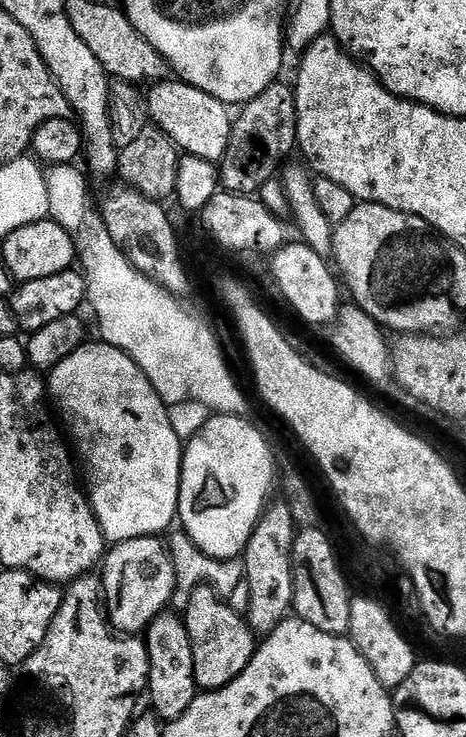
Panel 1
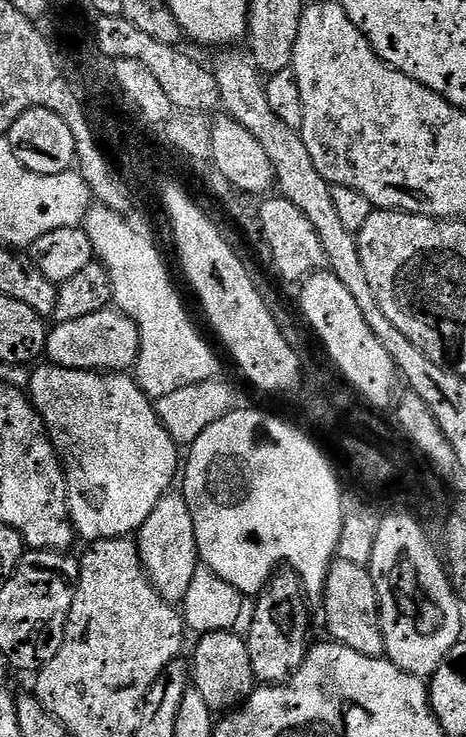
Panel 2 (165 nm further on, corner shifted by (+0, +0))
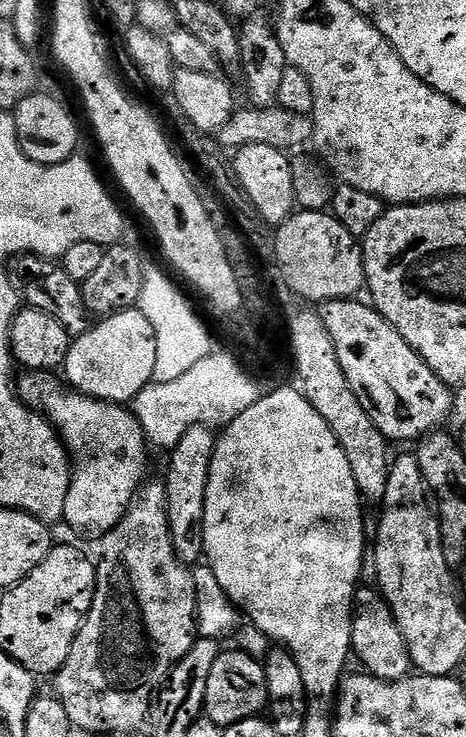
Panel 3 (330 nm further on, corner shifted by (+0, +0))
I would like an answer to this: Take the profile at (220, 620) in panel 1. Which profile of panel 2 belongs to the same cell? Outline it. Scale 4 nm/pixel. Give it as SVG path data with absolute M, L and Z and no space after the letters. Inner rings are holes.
M231 630L201 635L197 639L200 641L196 644L196 653L190 657L191 683L206 698L206 704L216 714L239 709L258 684L251 668L247 639L243 635L235 636L236 634Z

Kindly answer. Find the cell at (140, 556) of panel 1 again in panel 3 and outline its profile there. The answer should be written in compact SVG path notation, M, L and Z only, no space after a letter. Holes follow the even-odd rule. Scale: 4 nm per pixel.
M198 426L182 435L182 440L170 450L168 460L168 525L172 545L183 564L196 566L204 554L204 511L206 482L210 478L210 462L214 458L217 433L211 427Z

